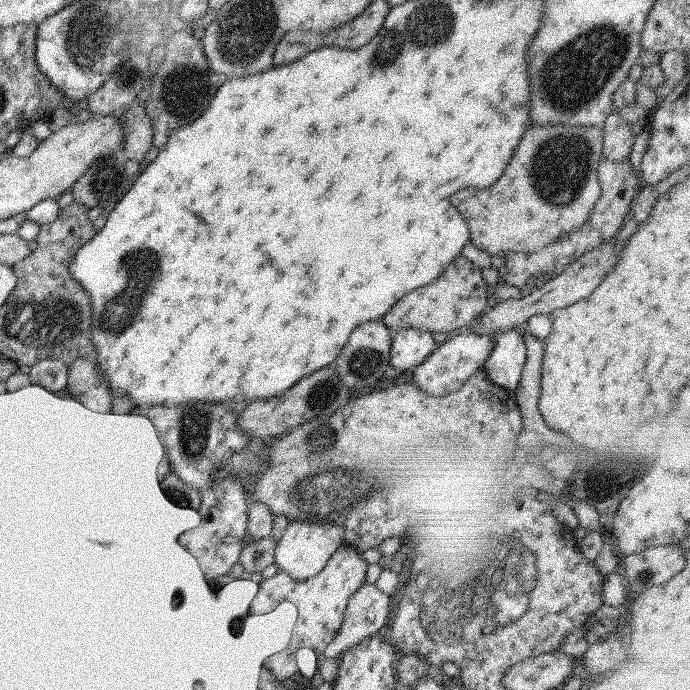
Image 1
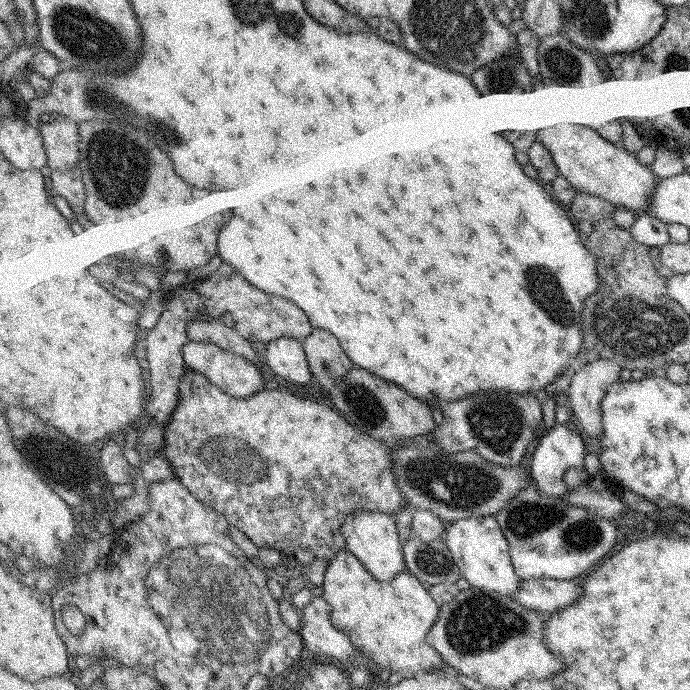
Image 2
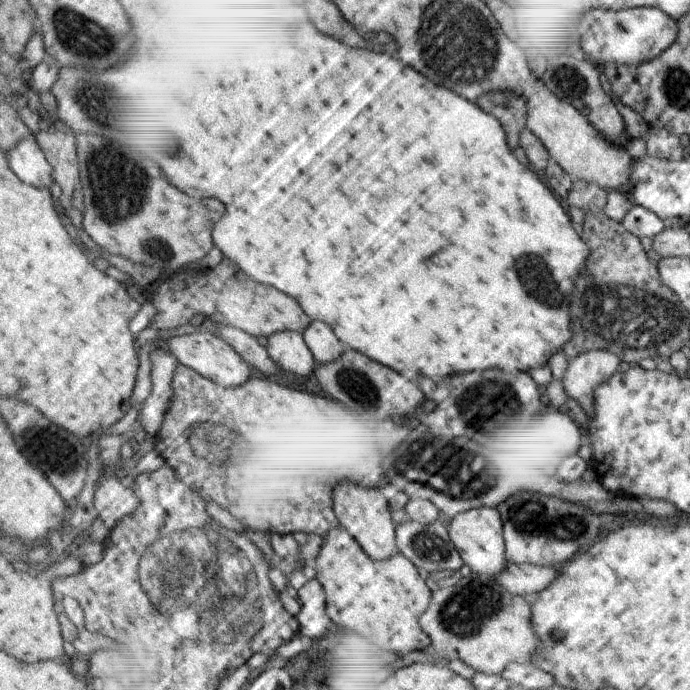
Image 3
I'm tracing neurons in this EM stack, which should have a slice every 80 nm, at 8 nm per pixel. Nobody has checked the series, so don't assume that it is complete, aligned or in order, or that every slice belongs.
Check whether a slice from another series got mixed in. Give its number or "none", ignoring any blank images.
none

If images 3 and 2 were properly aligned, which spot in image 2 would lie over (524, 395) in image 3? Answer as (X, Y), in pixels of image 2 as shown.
(526, 405)

